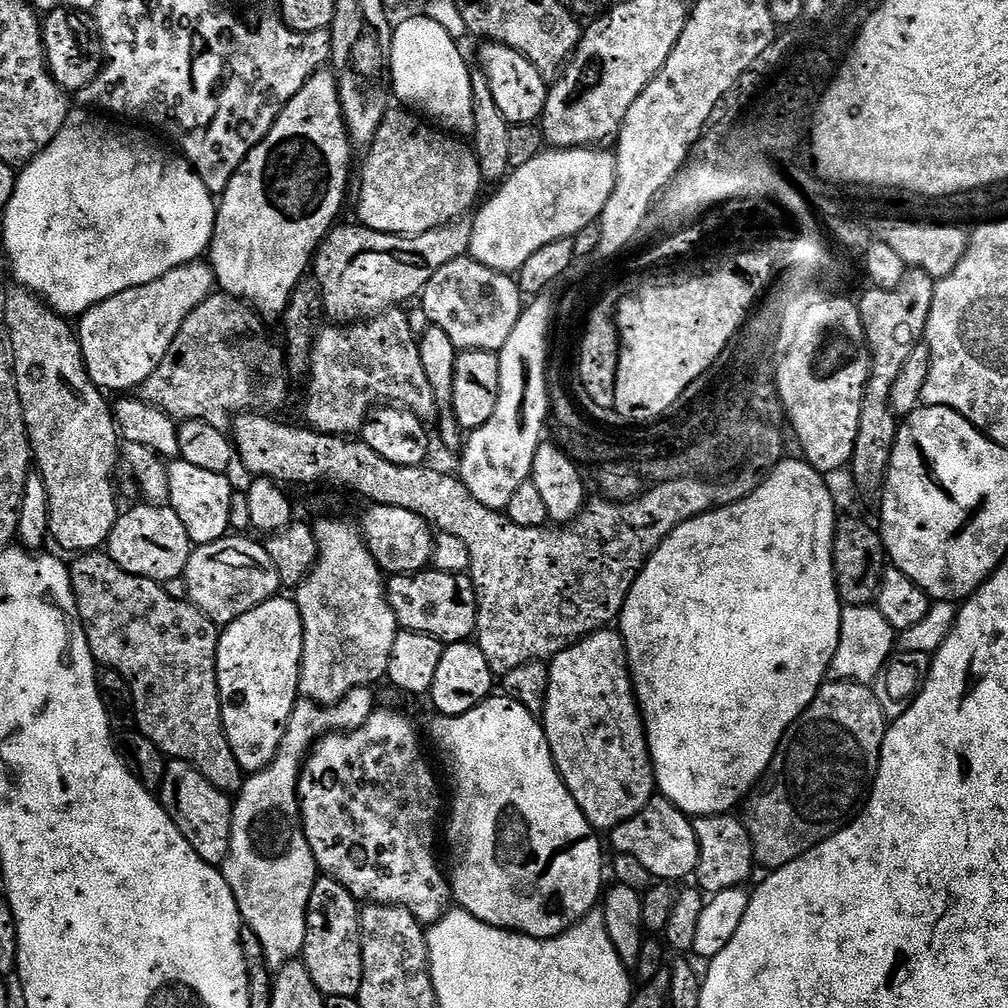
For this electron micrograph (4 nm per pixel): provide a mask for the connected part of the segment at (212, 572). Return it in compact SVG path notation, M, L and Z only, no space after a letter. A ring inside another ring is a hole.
M229 534L222 540L215 540L213 544L199 545L193 551L192 555L188 557L188 566L184 570L182 577L182 584L188 587L187 595L190 597L191 603L195 604L202 612L209 614L215 613L215 608L221 604L224 608L241 607L240 600L236 596L228 596L231 592L240 592L244 588L244 580L256 580L264 572L264 564L266 568L266 561L268 560L268 549L263 543L251 544L248 540L243 540L240 536Z

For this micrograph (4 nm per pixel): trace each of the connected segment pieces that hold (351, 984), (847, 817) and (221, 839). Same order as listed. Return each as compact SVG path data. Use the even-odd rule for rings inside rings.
M325 875L317 879L308 903L302 963L325 998L361 995L360 987L366 979L364 947L360 941L361 911L361 905L346 886Z
M851 682L825 683L824 687L820 689L819 694L814 698L814 702L810 702L807 710L801 714L800 719L796 721L795 725L789 728L788 733L782 738L780 745L776 747L776 756L772 760L772 765L768 767L768 771L762 781L762 787L759 789L759 792L761 791L760 800L753 802L752 813L749 814L748 820L746 819L747 830L752 835L752 847L755 859L759 863L761 860L768 867L768 870L781 868L797 860L799 856L805 856L807 852L814 850L819 844L826 842L831 836L847 828L863 812L864 805L868 803L871 797L872 787L880 769L882 742L884 741L886 731L886 719L884 720L886 710L880 703L874 702L873 696L873 689L867 684L854 684ZM796 832L800 832L800 836L804 840L796 841Z
M172 760L167 765L164 781L159 786L158 799L186 838L186 842L190 842L197 857L209 866L220 866L223 865L230 850L234 804L212 784L215 783L199 768L192 767L185 760Z

